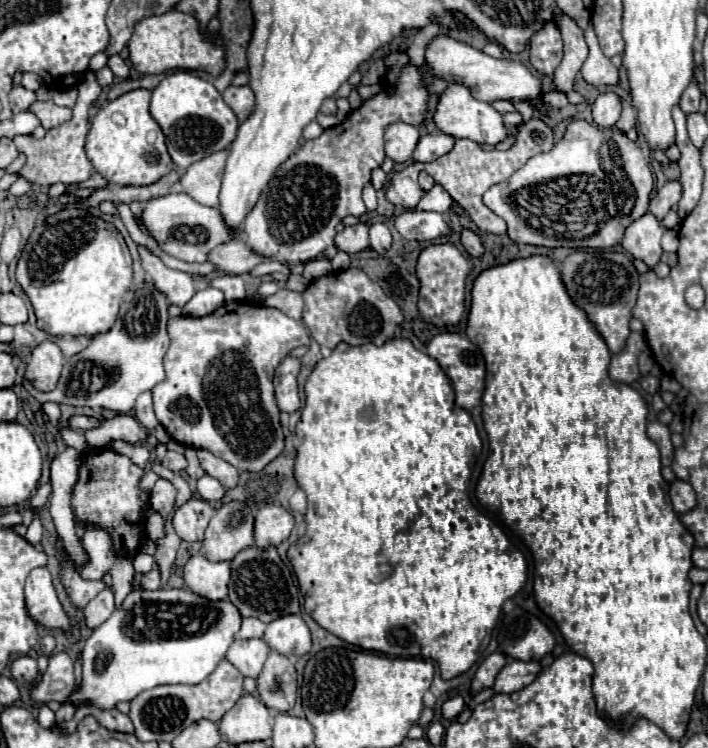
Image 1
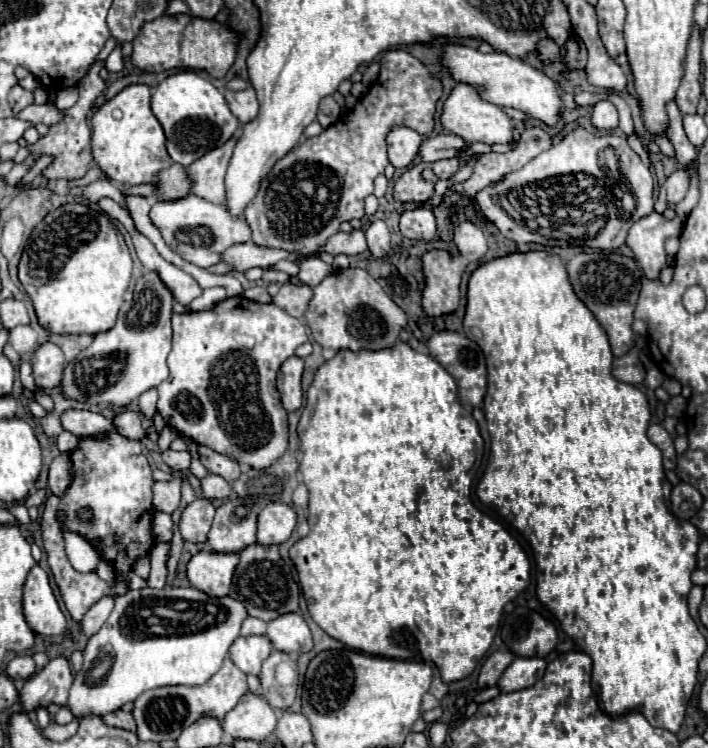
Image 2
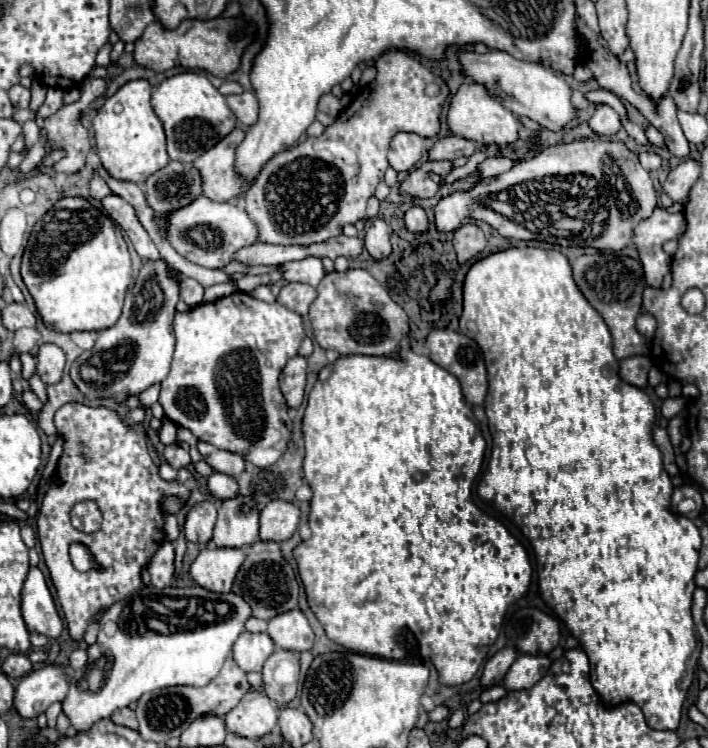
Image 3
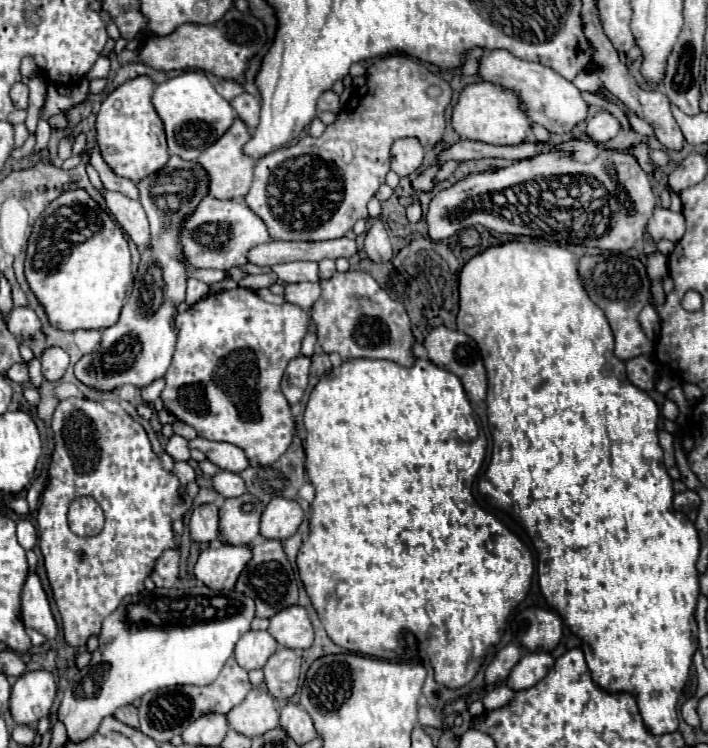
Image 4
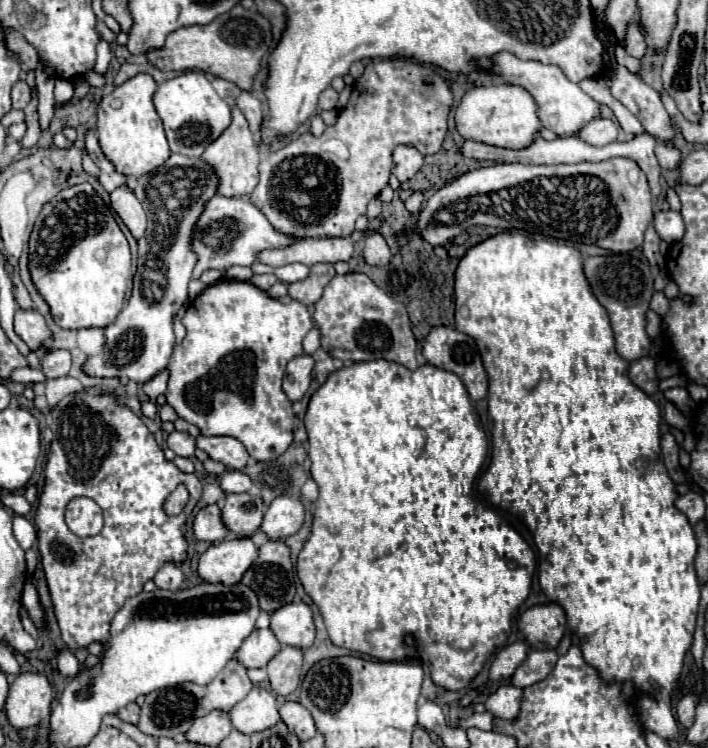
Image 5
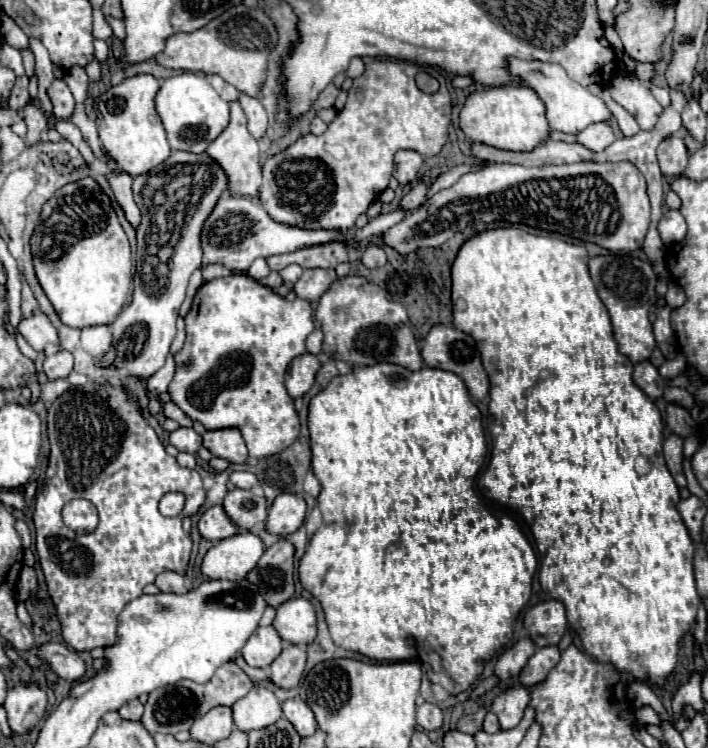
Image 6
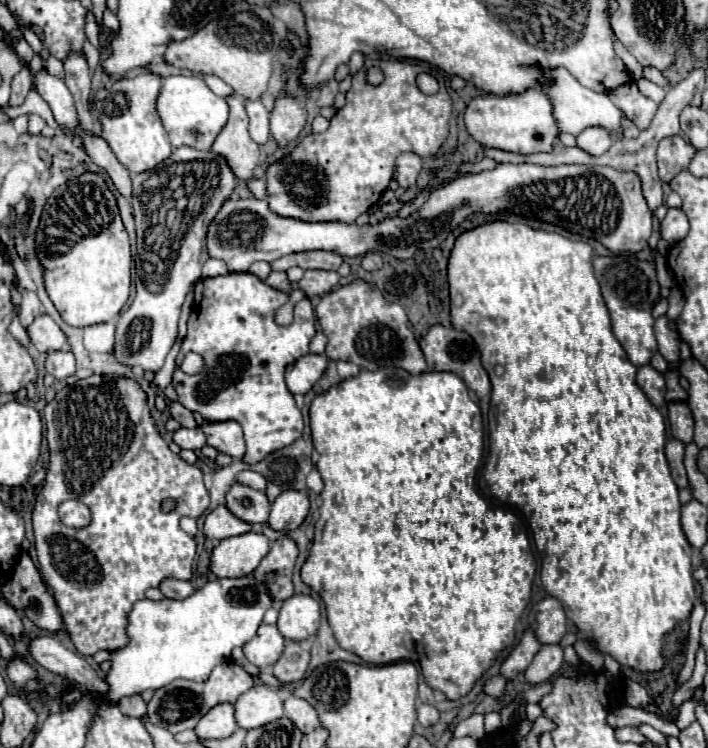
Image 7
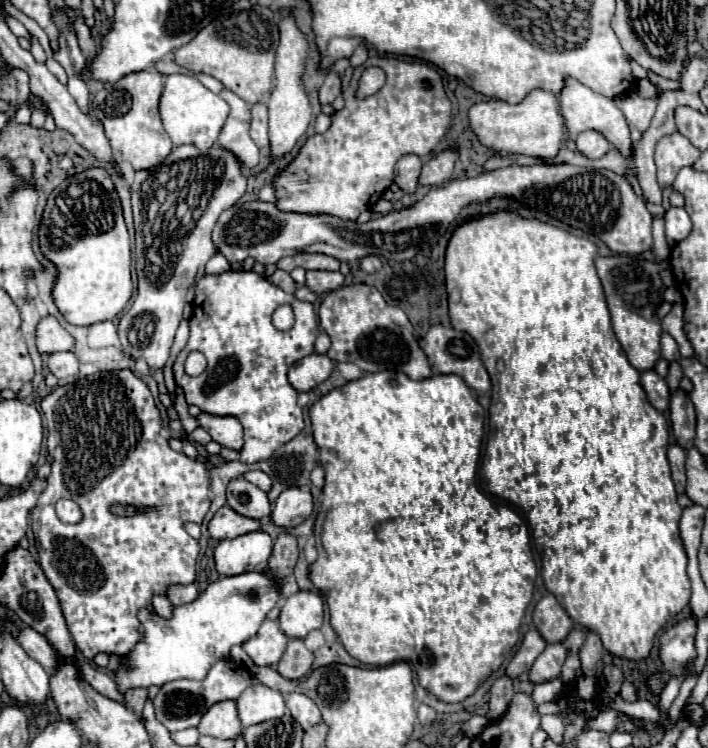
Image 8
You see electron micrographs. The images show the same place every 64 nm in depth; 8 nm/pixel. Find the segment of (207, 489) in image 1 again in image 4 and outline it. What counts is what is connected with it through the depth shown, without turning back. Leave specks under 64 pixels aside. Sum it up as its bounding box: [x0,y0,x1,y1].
[212,470,244,498]

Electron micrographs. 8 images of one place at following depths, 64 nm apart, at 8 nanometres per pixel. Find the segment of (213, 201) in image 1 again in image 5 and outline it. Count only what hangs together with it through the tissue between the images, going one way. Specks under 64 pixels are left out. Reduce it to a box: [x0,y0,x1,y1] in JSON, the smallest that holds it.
[200,108,258,196]

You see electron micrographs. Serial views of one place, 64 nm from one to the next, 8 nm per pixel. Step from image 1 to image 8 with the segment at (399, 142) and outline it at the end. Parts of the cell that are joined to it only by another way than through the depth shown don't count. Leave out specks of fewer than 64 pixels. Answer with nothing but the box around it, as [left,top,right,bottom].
[394,154,422,192]

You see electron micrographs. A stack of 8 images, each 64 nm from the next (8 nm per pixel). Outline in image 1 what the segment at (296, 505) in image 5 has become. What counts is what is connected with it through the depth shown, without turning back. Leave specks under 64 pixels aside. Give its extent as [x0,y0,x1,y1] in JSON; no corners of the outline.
[254,504,294,548]

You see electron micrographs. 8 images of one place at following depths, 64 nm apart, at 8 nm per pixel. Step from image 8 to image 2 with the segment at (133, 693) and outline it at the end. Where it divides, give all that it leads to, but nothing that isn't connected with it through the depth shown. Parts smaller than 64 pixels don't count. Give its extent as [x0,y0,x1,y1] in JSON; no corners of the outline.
[102,710,136,732]

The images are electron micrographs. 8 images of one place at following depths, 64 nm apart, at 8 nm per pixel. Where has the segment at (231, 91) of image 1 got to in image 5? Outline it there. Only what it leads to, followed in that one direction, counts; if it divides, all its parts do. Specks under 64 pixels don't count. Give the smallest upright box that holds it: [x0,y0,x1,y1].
[236,92,264,134]

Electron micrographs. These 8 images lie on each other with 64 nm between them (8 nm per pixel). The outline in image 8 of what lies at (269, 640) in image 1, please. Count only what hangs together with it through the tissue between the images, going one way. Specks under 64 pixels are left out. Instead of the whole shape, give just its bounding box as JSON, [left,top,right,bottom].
[280,592,324,638]

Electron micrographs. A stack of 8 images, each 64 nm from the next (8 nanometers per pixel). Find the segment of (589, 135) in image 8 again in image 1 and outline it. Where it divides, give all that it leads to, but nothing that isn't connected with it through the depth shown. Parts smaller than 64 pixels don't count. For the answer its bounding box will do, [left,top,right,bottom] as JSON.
[592,94,622,128]

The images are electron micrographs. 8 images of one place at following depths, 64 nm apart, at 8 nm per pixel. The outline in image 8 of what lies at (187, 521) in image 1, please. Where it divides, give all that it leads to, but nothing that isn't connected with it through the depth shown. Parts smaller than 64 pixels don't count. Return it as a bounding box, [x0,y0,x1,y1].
[208,506,260,540]

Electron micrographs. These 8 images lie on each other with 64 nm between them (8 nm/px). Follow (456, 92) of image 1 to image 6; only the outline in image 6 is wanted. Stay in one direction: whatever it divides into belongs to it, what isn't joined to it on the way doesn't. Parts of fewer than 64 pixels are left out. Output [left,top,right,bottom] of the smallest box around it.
[460,84,550,152]

